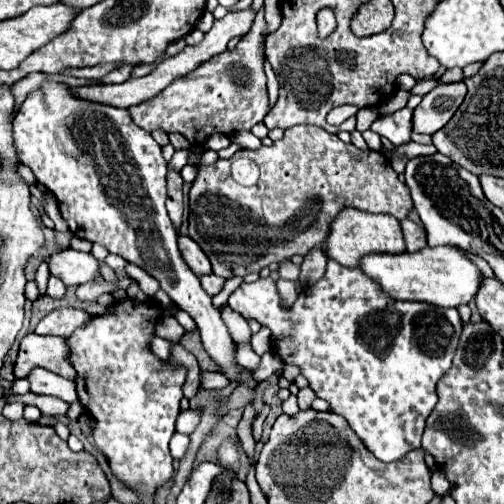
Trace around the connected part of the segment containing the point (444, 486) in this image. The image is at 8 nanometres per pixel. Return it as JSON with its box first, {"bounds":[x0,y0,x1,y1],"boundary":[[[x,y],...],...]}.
{"bounds":[432,471,448,495],"boundary":[[[436,471],[434,475],[432,475],[432,491],[434,491],[434,495],[446,495],[448,493],[448,481],[446,481],[446,477],[440,473],[440,471]]]}

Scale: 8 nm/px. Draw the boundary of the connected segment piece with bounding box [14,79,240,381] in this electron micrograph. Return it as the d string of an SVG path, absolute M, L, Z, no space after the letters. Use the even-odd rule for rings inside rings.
M46 79L40 87L28 93L26 101L18 109L14 117L14 141L22 163L30 167L38 183L46 185L46 189L58 199L58 207L62 217L68 221L70 231L80 239L102 243L110 253L140 265L146 273L158 279L160 289L166 291L168 297L196 321L204 349L218 365L224 367L228 379L234 381L240 375L234 363L234 341L228 337L228 329L220 317L220 311L212 307L212 299L202 289L200 279L188 269L188 265L184 265L184 259L180 257L176 243L178 235L164 207L168 163L162 157L160 145L150 137L150 133L132 121L128 109L80 99L72 95L72 89L66 83Z

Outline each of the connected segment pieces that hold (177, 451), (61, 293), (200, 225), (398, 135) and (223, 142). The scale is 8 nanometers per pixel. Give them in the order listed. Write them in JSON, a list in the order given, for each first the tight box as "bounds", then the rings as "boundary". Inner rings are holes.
[{"bounds":[169,433,188,460],"boundary":[[[174,433],[172,441],[169,443],[170,454],[175,460],[181,460],[186,453],[186,447],[188,447],[188,435],[182,435],[182,433]]]},{"bounds":[46,277,66,299],"boundary":[[[50,277],[46,295],[48,295],[48,297],[52,297],[52,299],[64,299],[64,297],[66,297],[66,285],[64,285],[60,279]]]},{"bounds":[190,125,412,279],"boundary":[[[294,125],[294,127],[286,129],[284,139],[276,141],[272,147],[260,147],[258,151],[240,149],[232,159],[218,159],[214,165],[198,163],[198,177],[194,179],[192,189],[190,189],[190,237],[208,255],[208,259],[212,263],[212,271],[218,277],[222,277],[222,279],[244,277],[246,273],[260,271],[272,263],[280,263],[284,259],[290,259],[292,255],[306,255],[310,249],[322,247],[328,233],[330,233],[332,221],[346,207],[354,207],[354,209],[360,209],[366,213],[388,213],[388,215],[394,215],[396,219],[404,219],[404,217],[408,217],[408,213],[412,209],[412,199],[410,199],[408,187],[398,179],[398,173],[390,167],[390,161],[382,153],[370,151],[370,149],[364,149],[364,151],[356,149],[352,143],[342,143],[338,139],[338,135],[332,135],[332,133],[328,133],[316,125]]]},{"bounds":[372,107,412,145],"boundary":[[[404,107],[392,115],[378,117],[372,125],[372,131],[388,137],[394,145],[406,145],[412,135],[412,111]]]},{"bounds":[202,133,230,151],"boundary":[[[218,133],[210,135],[210,137],[202,143],[204,149],[214,149],[214,151],[220,151],[220,149],[224,149],[224,147],[228,147],[228,145],[230,145],[230,137],[228,137],[228,135],[218,135]]]}]

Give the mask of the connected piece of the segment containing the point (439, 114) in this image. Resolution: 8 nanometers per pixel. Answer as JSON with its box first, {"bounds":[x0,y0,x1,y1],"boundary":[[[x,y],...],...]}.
{"bounds":[414,81,466,135],"boundary":[[[462,81],[434,87],[422,97],[422,103],[414,109],[414,131],[428,135],[440,131],[460,107],[464,95],[466,85]]]}

